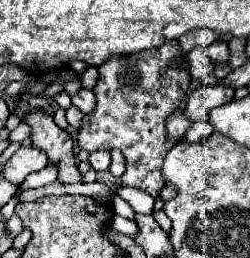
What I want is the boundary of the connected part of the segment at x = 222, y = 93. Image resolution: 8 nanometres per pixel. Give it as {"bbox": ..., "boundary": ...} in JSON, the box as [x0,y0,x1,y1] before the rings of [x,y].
{"bbox":[186,85,234,121],"boundary":[[[200,85],[186,101],[186,115],[190,121],[206,121],[210,111],[234,99],[234,91],[220,85]]]}

